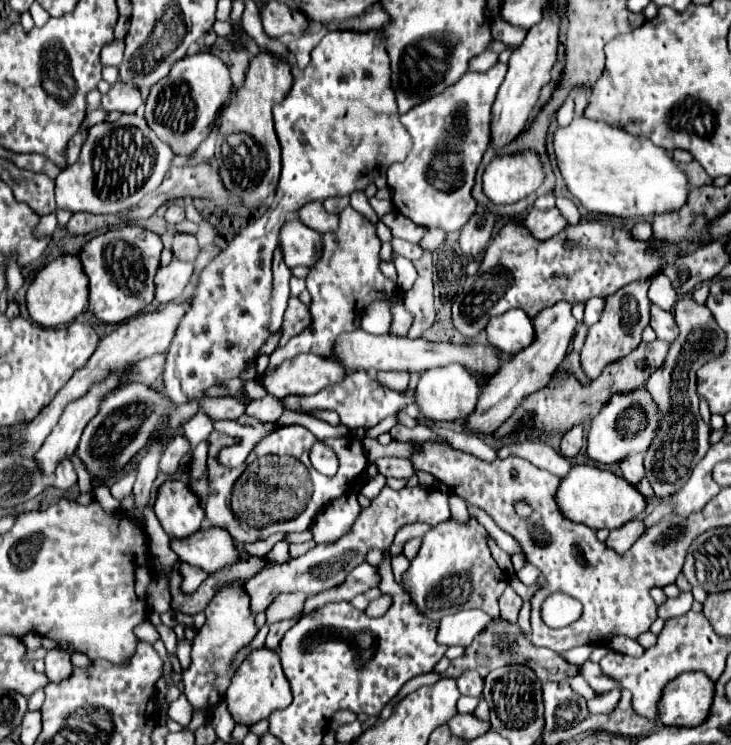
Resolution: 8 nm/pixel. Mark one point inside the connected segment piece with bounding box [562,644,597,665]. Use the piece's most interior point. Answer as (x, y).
(578, 655)

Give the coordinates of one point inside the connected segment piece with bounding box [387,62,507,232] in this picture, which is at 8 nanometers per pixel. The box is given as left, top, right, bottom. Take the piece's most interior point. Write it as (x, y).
(432, 186)

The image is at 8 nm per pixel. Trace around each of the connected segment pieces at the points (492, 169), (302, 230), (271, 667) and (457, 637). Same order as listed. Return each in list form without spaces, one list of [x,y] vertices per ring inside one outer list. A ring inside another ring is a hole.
[[[533,152],[496,154],[483,174],[485,194],[493,194],[491,190],[499,190],[499,198],[489,198],[491,202],[517,202],[535,192],[541,182],[541,162]]]
[[[291,218],[281,228],[279,250],[289,268],[311,266],[321,252],[321,234],[307,228],[299,218]]]
[[[269,648],[253,650],[243,660],[239,670],[235,672],[233,684],[225,692],[225,702],[229,706],[229,712],[235,720],[235,724],[243,724],[243,726],[257,724],[259,720],[269,718],[275,710],[285,708],[291,702],[291,690],[289,690],[289,682],[287,682],[285,674],[281,670],[277,652],[269,650]]]
[[[477,610],[457,612],[453,616],[445,616],[439,626],[437,642],[445,646],[469,646],[477,634],[481,634],[493,622],[491,616]]]

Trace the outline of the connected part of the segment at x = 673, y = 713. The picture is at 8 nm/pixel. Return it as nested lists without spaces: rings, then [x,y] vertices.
[[[685,672],[661,692],[659,722],[665,726],[697,726],[707,718],[711,702],[713,680],[703,672]]]

